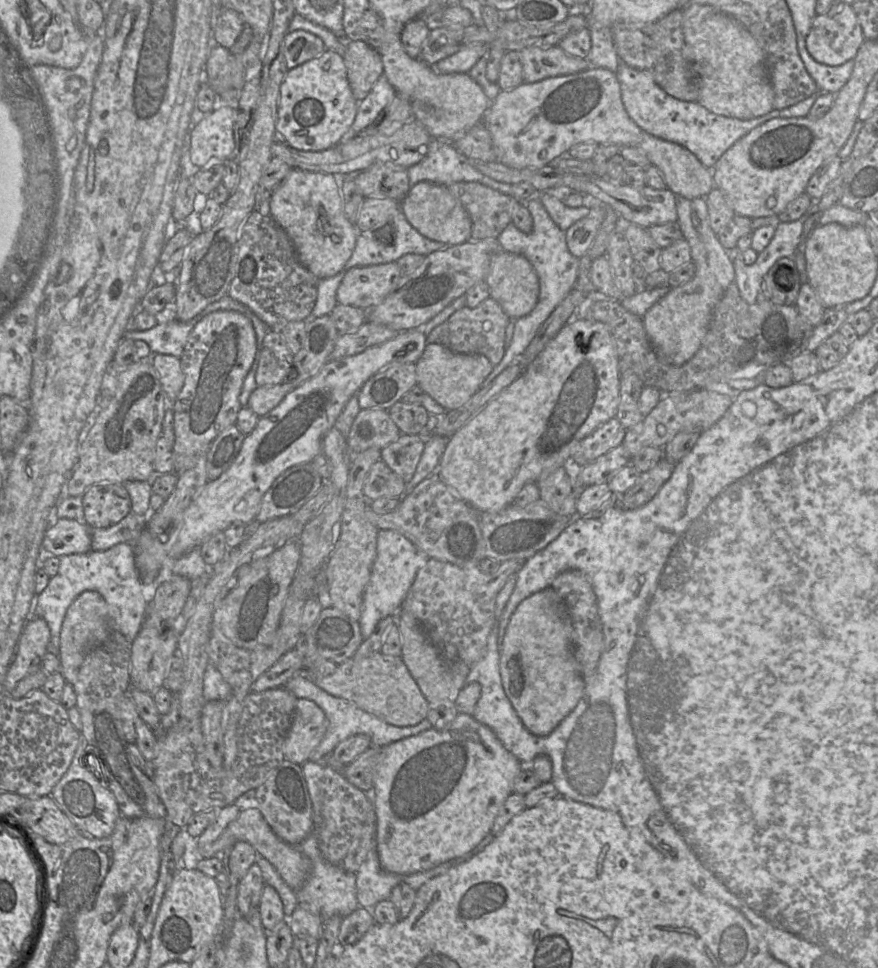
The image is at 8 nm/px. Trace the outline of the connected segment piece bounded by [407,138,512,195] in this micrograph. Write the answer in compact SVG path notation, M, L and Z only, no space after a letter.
M432 138L426 157L408 169L411 187L418 182L432 182L449 185L455 182L478 182L511 195L508 186L495 182L469 163L469 159L459 152L452 142Z

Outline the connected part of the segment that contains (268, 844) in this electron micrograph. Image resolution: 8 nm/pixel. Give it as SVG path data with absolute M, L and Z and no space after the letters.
M256 805L242 810L214 842L200 848L200 855L202 858L220 856L223 852L228 852L239 841L251 844L259 855L266 858L274 866L291 889L297 891L303 886L309 875L309 860L298 847L292 846L277 837Z

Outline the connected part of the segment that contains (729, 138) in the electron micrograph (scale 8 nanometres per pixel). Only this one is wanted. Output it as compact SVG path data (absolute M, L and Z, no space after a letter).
M620 60L615 75L620 84L624 108L633 120L645 132L668 140L688 149L708 169L712 169L719 158L740 138L755 127L773 118L806 117L819 93L784 109L772 110L769 113L748 120L715 114L698 102L683 101L666 93L656 84L651 74L633 69Z

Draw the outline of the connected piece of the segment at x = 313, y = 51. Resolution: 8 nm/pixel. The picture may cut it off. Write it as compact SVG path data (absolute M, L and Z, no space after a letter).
M305 30L288 32L284 38L284 57L288 70L293 69L326 50L323 40Z

